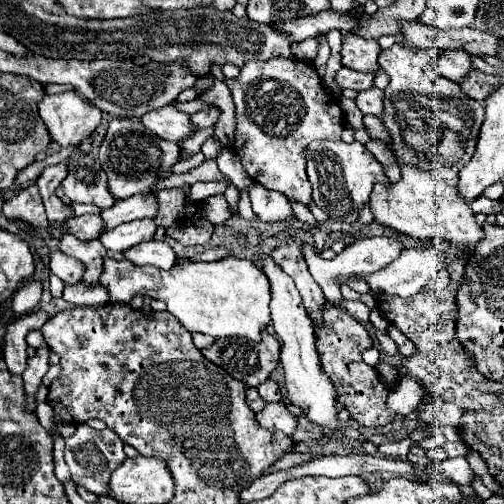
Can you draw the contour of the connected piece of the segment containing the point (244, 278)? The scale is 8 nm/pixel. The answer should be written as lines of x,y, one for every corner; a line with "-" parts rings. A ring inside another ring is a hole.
107,257
99,283
107,289
111,303
129,303
135,295
159,299
187,331
207,333
215,339
249,337
253,341
261,341
261,329
271,321
269,281
265,279
265,273
249,259
227,257
215,263
205,263
177,257
169,271
161,271
157,267
137,267
127,259
117,261

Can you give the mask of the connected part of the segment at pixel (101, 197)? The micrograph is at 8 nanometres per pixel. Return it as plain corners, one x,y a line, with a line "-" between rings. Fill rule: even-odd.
75,153
67,163
67,177
63,179
65,195
71,203
95,203
101,209
113,207
115,199
107,189
107,175
89,153

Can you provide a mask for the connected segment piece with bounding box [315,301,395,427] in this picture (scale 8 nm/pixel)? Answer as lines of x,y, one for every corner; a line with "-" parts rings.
329,301
323,303
321,315
323,315
321,327
315,327
315,347
321,359
321,369
329,375
333,387
337,389
337,401
341,401
343,407
351,413
351,417
365,427
389,425
395,417
395,413
387,409
386,405
389,391
381,385
375,367
369,367
365,361
361,361
363,351
373,347
373,339
359,321
355,321
341,307
329,305

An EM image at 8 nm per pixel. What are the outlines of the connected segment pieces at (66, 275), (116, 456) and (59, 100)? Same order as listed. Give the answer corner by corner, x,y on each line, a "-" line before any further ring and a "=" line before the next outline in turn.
55,251
55,253
51,255
49,269
51,269
51,273
57,275
63,283
73,285
73,283
79,283
79,281
81,281
81,275
83,275
83,271
85,271
85,265
79,263
77,259
69,257
69,255
63,255
61,251
=
79,425
75,435
71,435
67,439
67,447
65,447
65,463
69,465
71,471
71,479
77,485
83,485
85,489
89,489
91,493
97,495
107,495
107,483
111,473
125,461
125,453
123,453
123,441
111,431
95,431
89,425
=
75,91
45,95
39,103
39,115
53,141
61,147
77,145
101,123
101,111
89,101
83,101
83,97

